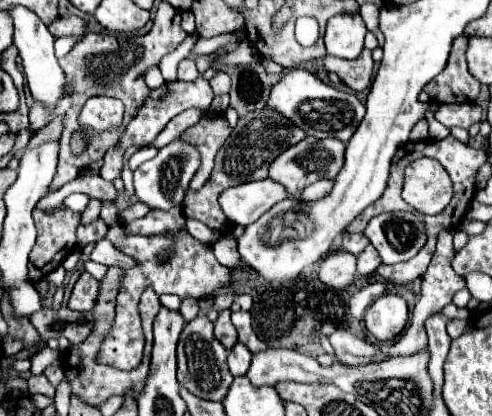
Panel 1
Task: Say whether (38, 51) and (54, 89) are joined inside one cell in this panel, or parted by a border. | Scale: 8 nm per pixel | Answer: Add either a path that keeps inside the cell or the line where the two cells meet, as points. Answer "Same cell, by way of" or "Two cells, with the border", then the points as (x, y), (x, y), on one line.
Same cell, by way of (42, 70)

